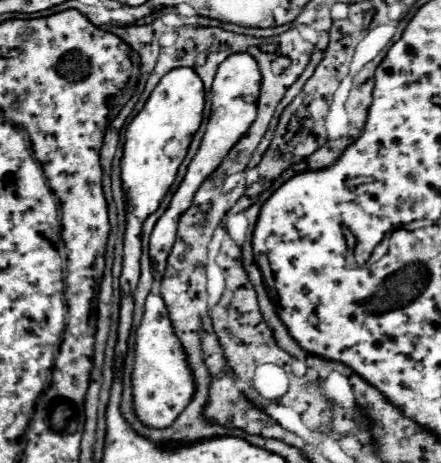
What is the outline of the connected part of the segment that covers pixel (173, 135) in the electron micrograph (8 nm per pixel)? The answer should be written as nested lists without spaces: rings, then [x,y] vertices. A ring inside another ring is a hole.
[[[173,68],[173,72],[167,72],[159,80],[149,100],[145,102],[143,110],[131,120],[131,124],[125,130],[121,178],[123,178],[125,198],[127,198],[127,230],[125,230],[125,242],[123,242],[123,272],[120,276],[119,337],[115,347],[118,357],[126,356],[133,322],[133,292],[139,280],[141,226],[147,220],[147,216],[159,208],[169,186],[173,184],[177,168],[183,162],[187,148],[191,144],[191,138],[203,120],[203,106],[205,106],[205,92],[203,92],[203,82],[197,76],[197,72],[193,72],[193,68]],[[169,144],[175,144],[173,152],[167,148]]]

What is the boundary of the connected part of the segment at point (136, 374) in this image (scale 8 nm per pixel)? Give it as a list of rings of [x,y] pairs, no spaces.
[[[151,292],[145,300],[145,314],[137,328],[133,368],[133,408],[139,420],[151,428],[167,428],[185,410],[195,394],[195,376],[189,358],[177,338],[163,298]]]

